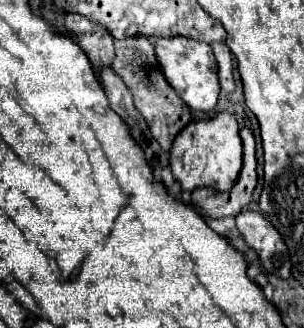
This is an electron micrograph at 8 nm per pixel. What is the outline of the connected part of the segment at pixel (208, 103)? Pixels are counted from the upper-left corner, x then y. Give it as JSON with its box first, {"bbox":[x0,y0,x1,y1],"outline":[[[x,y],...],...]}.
{"bbox":[155,39,219,111],"outline":[[[157,39],[155,41],[157,61],[161,65],[161,71],[167,79],[167,83],[181,95],[181,99],[195,111],[213,111],[219,99],[219,79],[217,79],[217,61],[213,57],[213,51],[207,43],[195,41],[195,39]]]}

